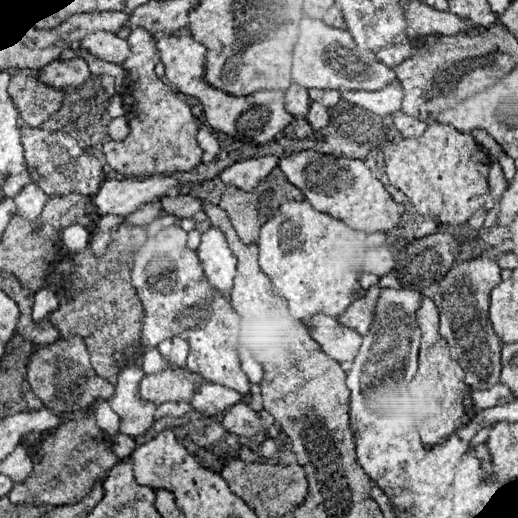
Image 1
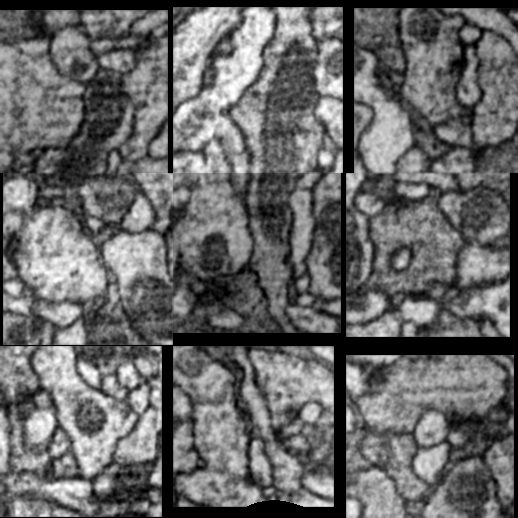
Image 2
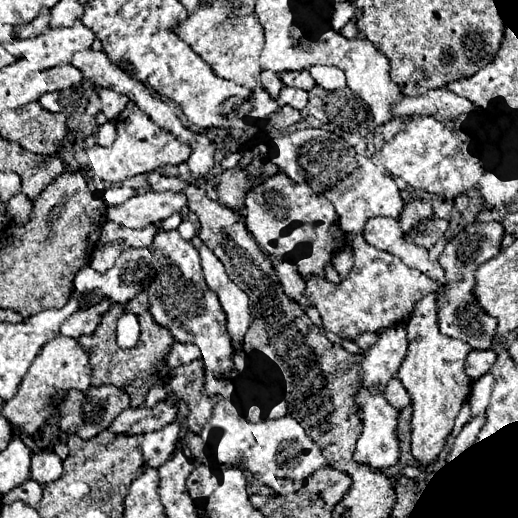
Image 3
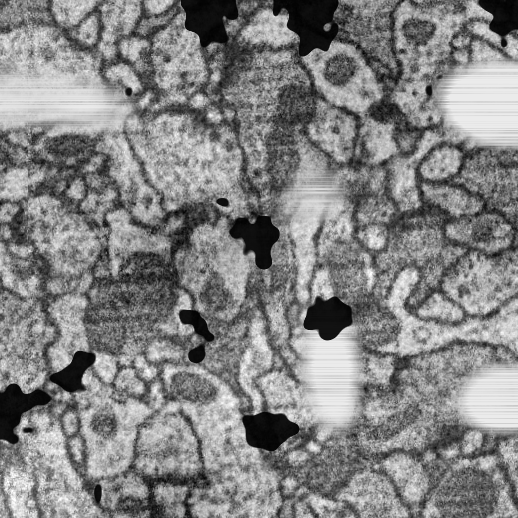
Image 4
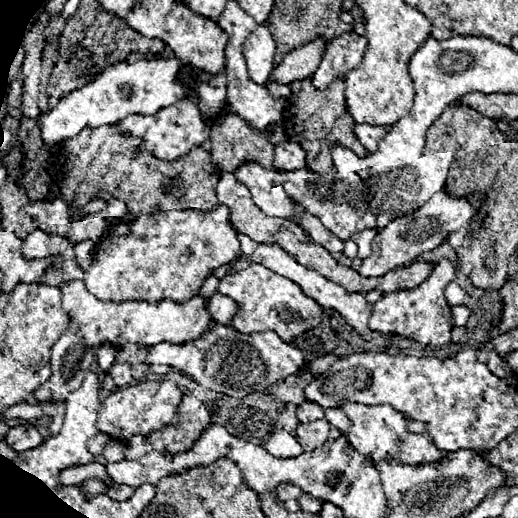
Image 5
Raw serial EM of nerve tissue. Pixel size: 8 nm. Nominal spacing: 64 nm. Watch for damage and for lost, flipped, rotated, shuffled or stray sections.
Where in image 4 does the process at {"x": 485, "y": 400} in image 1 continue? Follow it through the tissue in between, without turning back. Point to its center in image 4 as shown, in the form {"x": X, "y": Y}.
{"x": 135, "y": 49}

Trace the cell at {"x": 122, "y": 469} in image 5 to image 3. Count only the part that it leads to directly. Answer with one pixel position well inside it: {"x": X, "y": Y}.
{"x": 446, "y": 104}

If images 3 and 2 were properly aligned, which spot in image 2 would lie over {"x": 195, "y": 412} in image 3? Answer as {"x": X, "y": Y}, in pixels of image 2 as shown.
{"x": 405, "y": 169}

